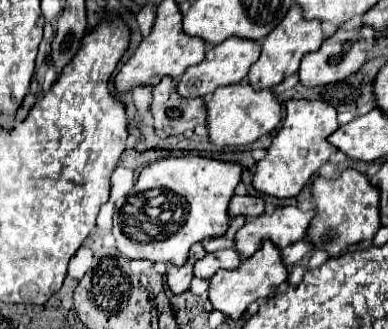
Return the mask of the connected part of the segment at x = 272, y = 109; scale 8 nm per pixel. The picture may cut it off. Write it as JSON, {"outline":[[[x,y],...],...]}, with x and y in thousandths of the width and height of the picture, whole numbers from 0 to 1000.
{"outline":[[[639,246],[567,264],[546,283],[546,301],[531,313],[536,331],[536,392],[541,392],[541,429],[562,447],[588,441],[644,441],[665,416],[696,404],[727,362],[722,313],[701,271],[655,271]]]}

